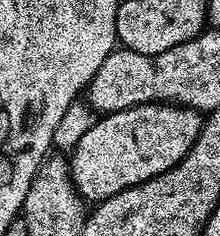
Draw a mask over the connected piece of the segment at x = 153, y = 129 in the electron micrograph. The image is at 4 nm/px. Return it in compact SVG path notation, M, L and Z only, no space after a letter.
M134 105L124 111L116 111L99 116L88 127L76 143L74 149L69 150L70 179L78 188L78 194L87 203L107 201L112 195L116 195L125 189L131 189L134 185L144 183L148 179L166 173L172 167L176 167L188 155L188 151L196 143L196 139L202 130L203 114L196 109L188 109L184 105Z

